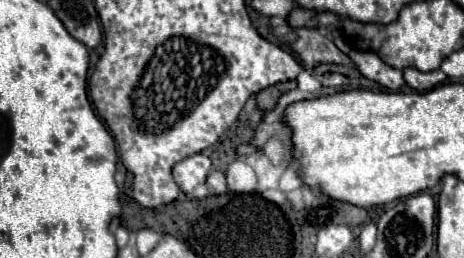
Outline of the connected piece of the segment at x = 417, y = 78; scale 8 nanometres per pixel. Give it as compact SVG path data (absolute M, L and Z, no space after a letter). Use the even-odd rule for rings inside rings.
M408 67L408 69L404 69L404 79L406 79L408 87L412 87L416 91L430 91L436 85L444 83L446 75L440 69L438 71L430 71L430 73L422 73L422 71L416 71L416 69Z

